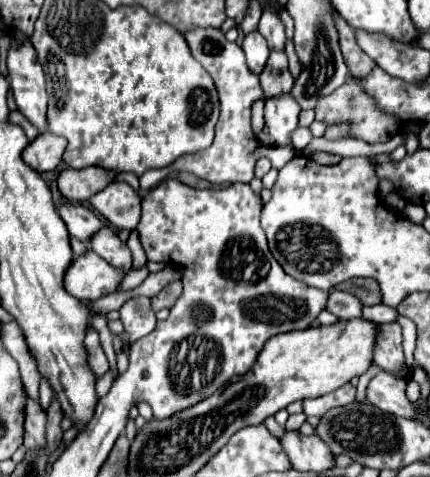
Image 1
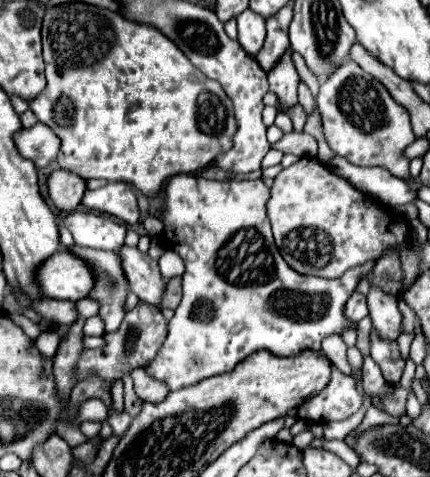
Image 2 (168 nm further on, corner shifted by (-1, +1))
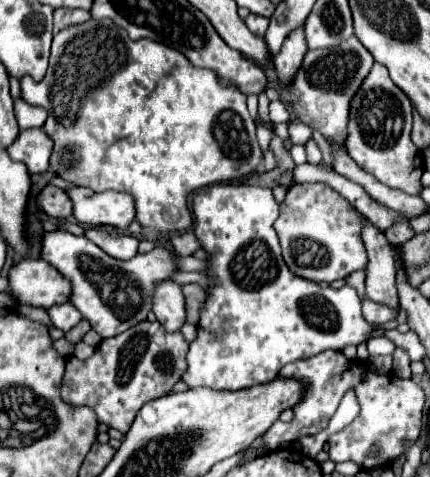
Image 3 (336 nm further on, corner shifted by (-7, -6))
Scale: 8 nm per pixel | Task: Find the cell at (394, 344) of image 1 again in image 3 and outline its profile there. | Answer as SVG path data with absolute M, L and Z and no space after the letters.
M367 218L363 228L363 242L367 244L367 254L369 254L369 262L365 268L367 298L389 308L399 308L393 246L385 238L385 232L377 230Z

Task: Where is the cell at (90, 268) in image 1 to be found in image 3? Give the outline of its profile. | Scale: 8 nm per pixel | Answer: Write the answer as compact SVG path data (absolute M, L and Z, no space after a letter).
M25 258L9 270L9 284L19 304L51 308L71 300L71 282L41 258Z

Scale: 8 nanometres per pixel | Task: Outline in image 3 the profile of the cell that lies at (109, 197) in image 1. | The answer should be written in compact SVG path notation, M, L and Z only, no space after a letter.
M91 188L67 190L73 200L73 216L87 226L117 226L127 230L135 220L135 198L127 192L91 192Z

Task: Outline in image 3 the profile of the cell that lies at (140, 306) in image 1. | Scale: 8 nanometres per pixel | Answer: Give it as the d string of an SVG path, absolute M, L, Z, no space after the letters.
M143 320L119 336L103 340L95 354L83 362L69 356L61 396L75 406L93 408L99 422L125 434L145 402L169 394L173 384L181 380L183 368L187 368L185 354L187 340L181 332L167 332L157 320Z

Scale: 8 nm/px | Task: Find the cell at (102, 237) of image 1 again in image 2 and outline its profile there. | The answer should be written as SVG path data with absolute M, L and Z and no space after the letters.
M121 247L117 253L121 253L123 269L129 279L131 291L145 303L159 307L161 297L165 293L165 281L161 277L157 261L153 261L149 255L143 255L137 247Z

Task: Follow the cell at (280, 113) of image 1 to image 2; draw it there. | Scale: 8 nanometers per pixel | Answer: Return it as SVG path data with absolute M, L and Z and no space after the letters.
M287 49L281 57L281 61L277 61L277 65L273 65L273 69L269 71L269 85L271 91L279 97L281 101L281 111L285 111L289 105L297 103L297 85L299 85L299 75L295 71L293 59L291 59L291 49Z

